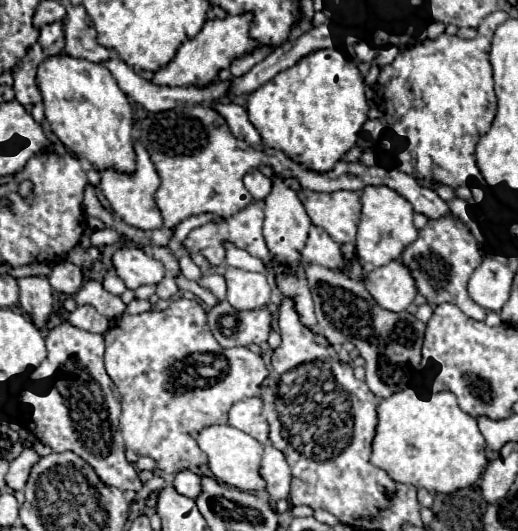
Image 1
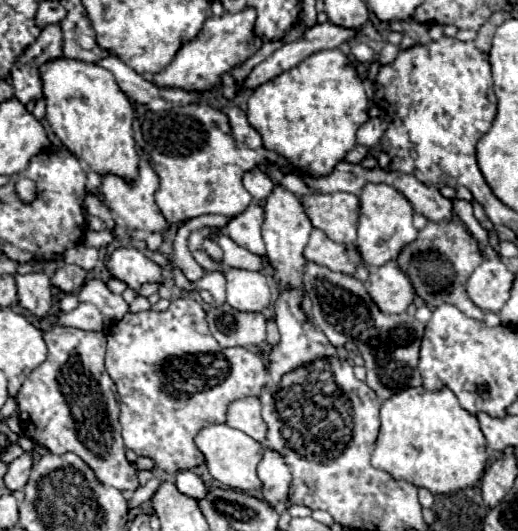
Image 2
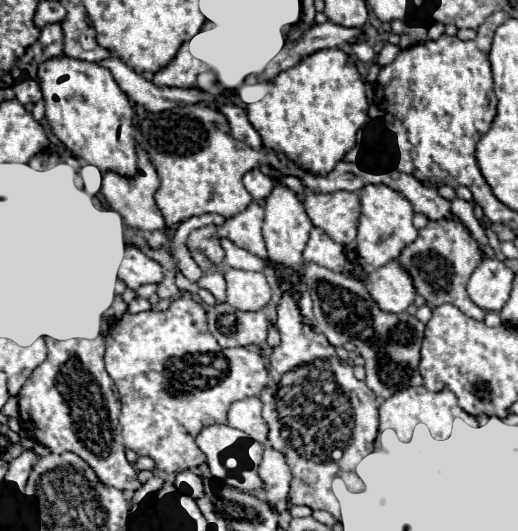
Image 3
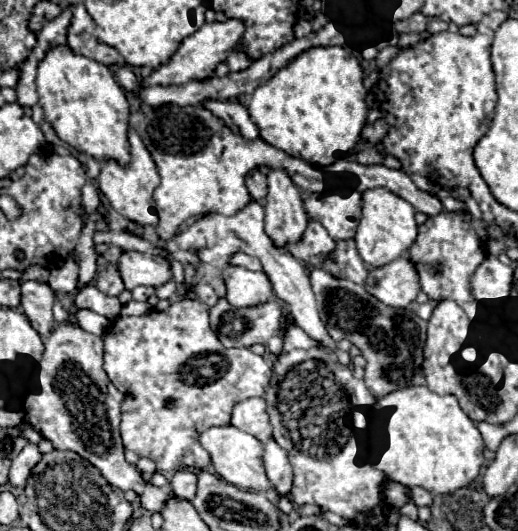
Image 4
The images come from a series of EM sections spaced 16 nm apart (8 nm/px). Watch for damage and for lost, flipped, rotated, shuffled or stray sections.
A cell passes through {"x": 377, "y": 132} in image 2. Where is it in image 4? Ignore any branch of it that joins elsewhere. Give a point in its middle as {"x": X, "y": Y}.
{"x": 373, "y": 133}

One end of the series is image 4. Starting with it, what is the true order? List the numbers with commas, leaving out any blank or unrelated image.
4, 1, 3, 2

